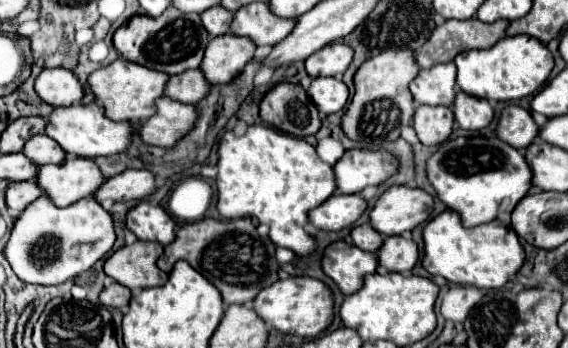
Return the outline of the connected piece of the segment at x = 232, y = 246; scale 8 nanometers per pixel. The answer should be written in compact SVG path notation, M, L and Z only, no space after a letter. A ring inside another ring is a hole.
M250 217L234 221L202 219L184 225L176 233L174 243L164 247L164 255L158 259L158 267L170 273L174 263L180 259L188 261L222 293L224 305L252 301L258 295L258 291L278 281L278 269L280 269L276 261L276 245L268 237L262 239L258 235Z

